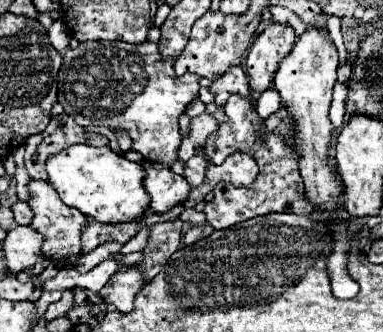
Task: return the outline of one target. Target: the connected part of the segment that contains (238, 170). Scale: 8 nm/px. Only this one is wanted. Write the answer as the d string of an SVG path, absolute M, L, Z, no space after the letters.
M233 153L223 165L215 167L209 163L205 183L201 183L197 189L191 189L191 195L187 199L187 207L195 207L203 201L203 197L219 183L219 181L231 181L233 185L251 185L257 177L257 163L247 153Z

